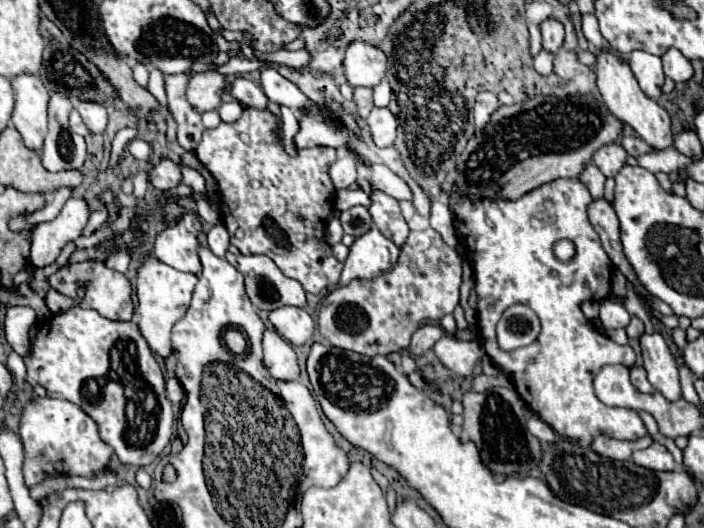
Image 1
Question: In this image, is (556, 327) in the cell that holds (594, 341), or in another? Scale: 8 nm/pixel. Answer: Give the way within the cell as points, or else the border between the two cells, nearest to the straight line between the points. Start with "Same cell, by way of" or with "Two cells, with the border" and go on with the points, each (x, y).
Same cell, by way of (578, 358)

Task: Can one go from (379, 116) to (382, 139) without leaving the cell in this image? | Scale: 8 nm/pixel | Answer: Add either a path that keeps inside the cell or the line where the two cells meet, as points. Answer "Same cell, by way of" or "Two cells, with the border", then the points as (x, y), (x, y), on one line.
Same cell, by way of (386, 125)

